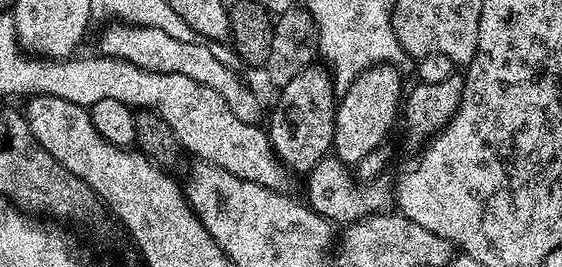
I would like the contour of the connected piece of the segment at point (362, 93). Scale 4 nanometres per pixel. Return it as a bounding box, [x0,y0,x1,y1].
[333,65,403,166]

